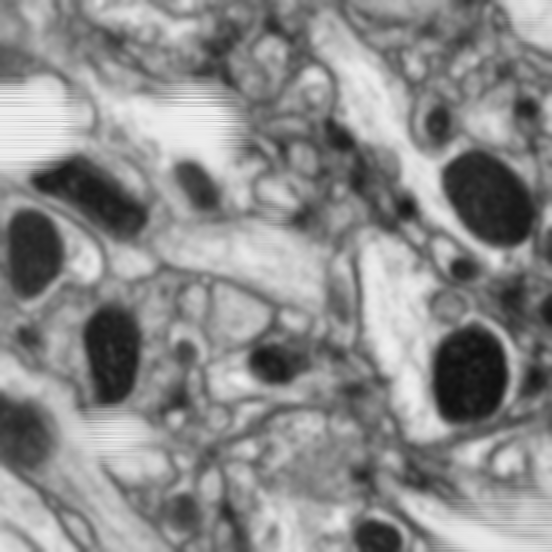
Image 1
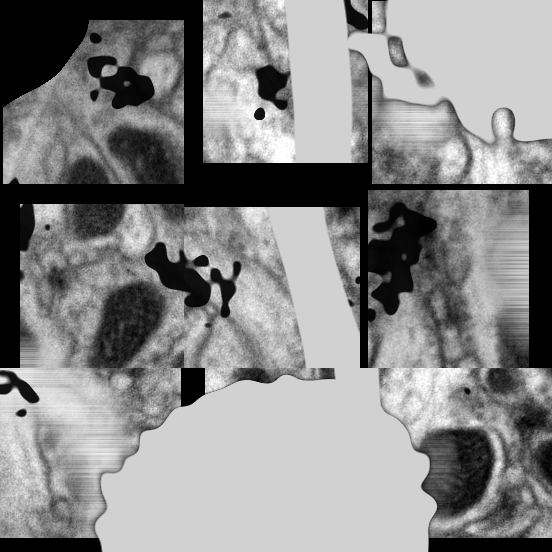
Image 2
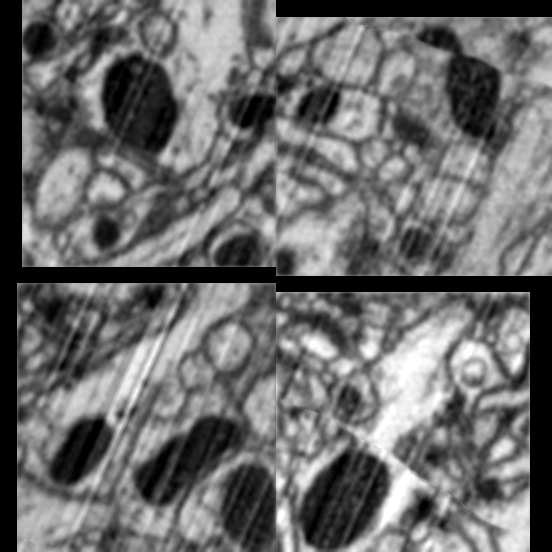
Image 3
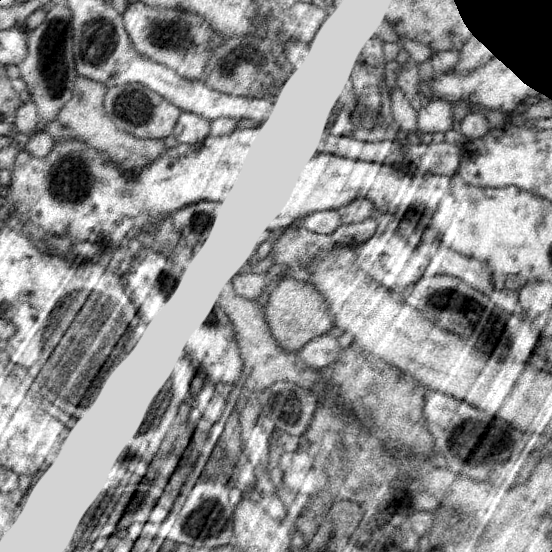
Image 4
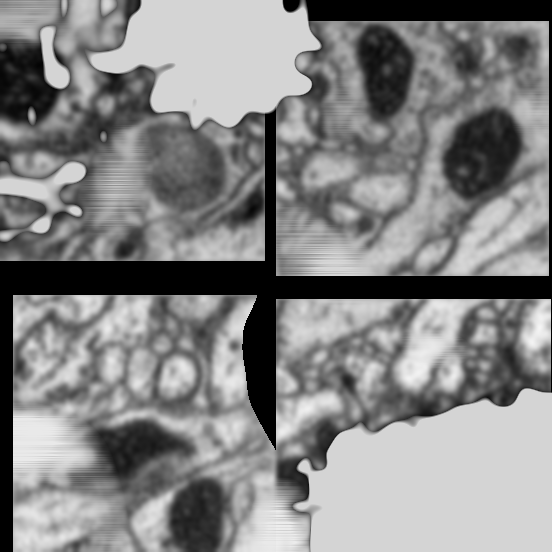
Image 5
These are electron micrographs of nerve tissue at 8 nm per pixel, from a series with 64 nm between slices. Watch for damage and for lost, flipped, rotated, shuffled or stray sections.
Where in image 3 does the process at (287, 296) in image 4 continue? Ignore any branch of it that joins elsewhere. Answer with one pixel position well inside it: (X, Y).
(350, 55)

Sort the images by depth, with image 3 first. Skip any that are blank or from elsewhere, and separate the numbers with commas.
3, 1, 2, 5, 4

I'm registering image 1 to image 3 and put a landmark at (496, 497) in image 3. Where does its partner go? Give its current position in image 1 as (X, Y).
(297, 223)

